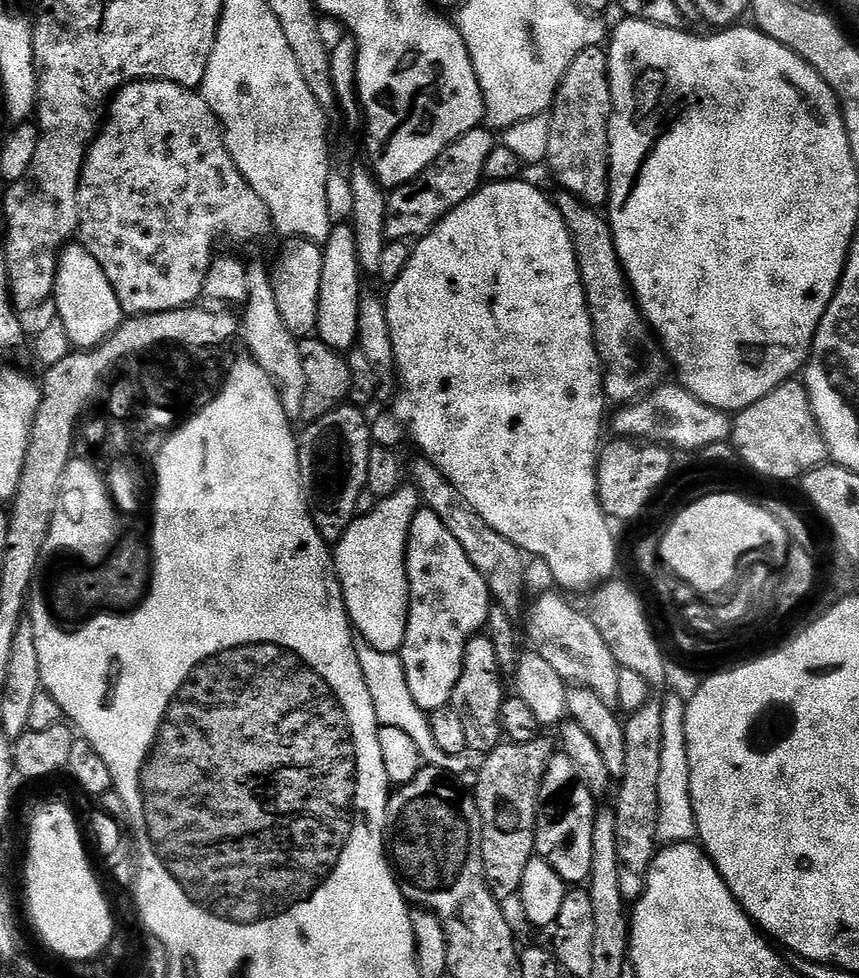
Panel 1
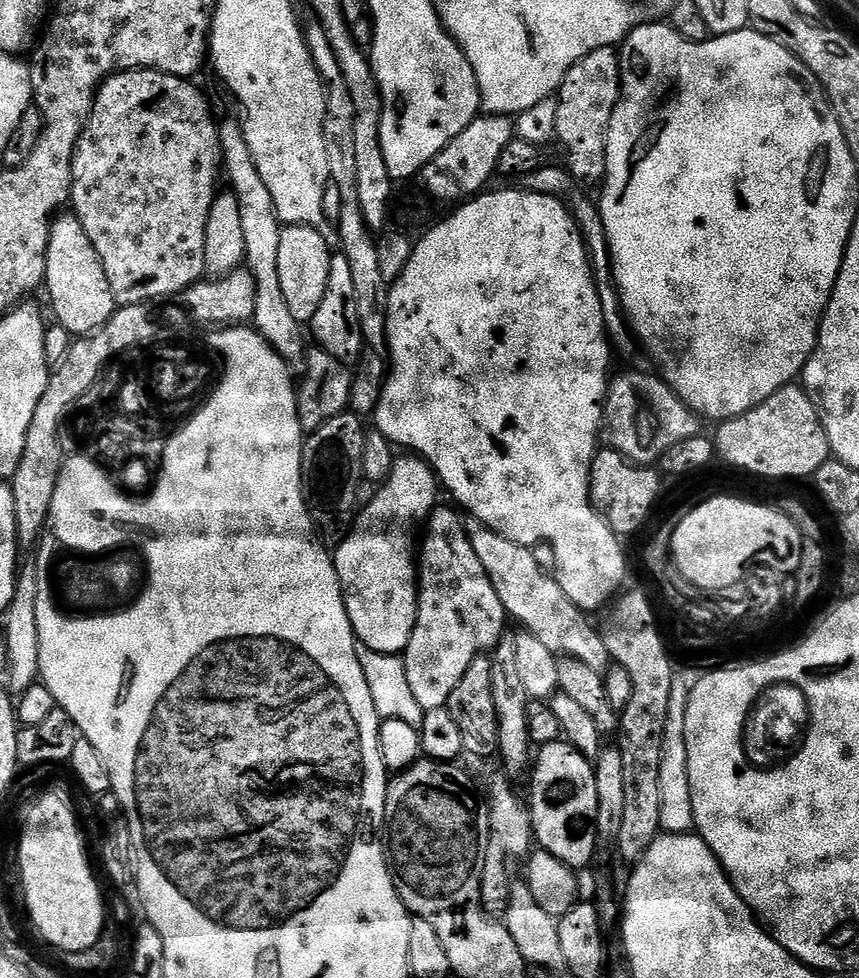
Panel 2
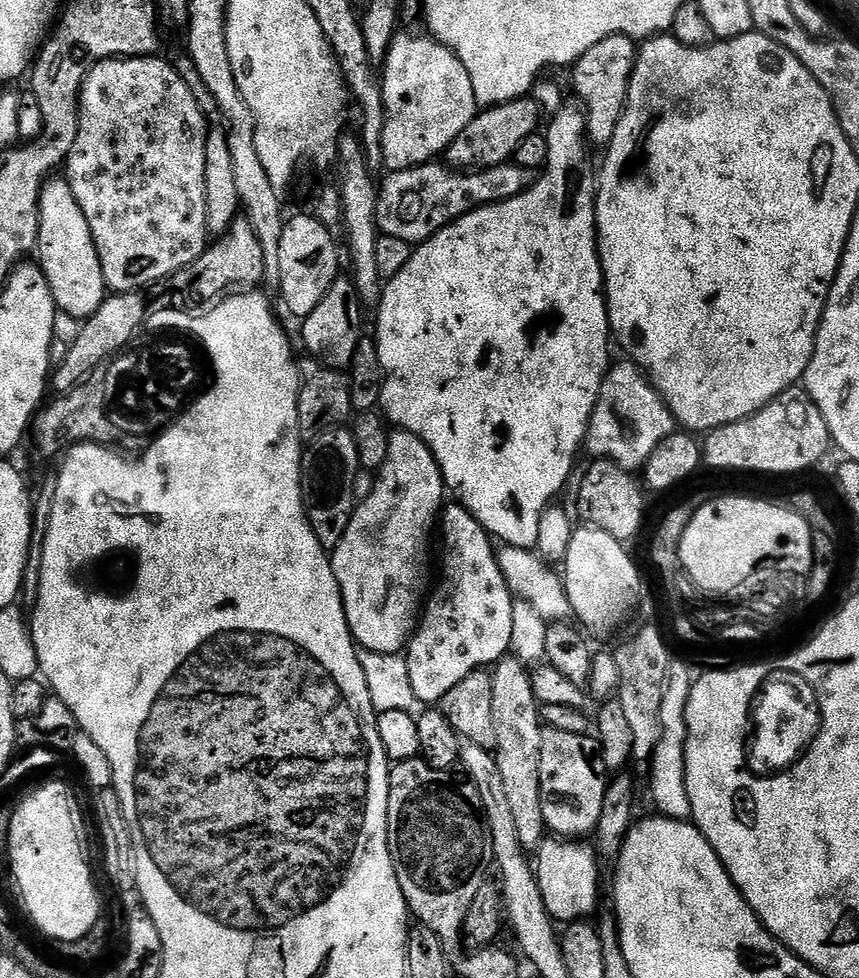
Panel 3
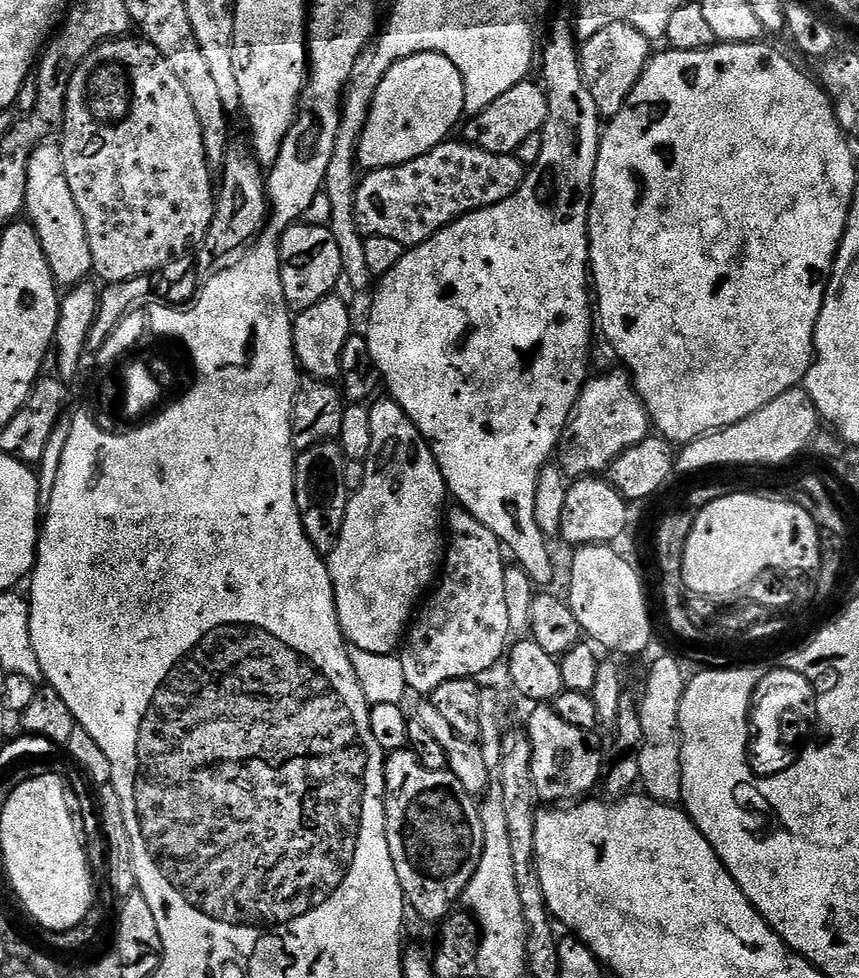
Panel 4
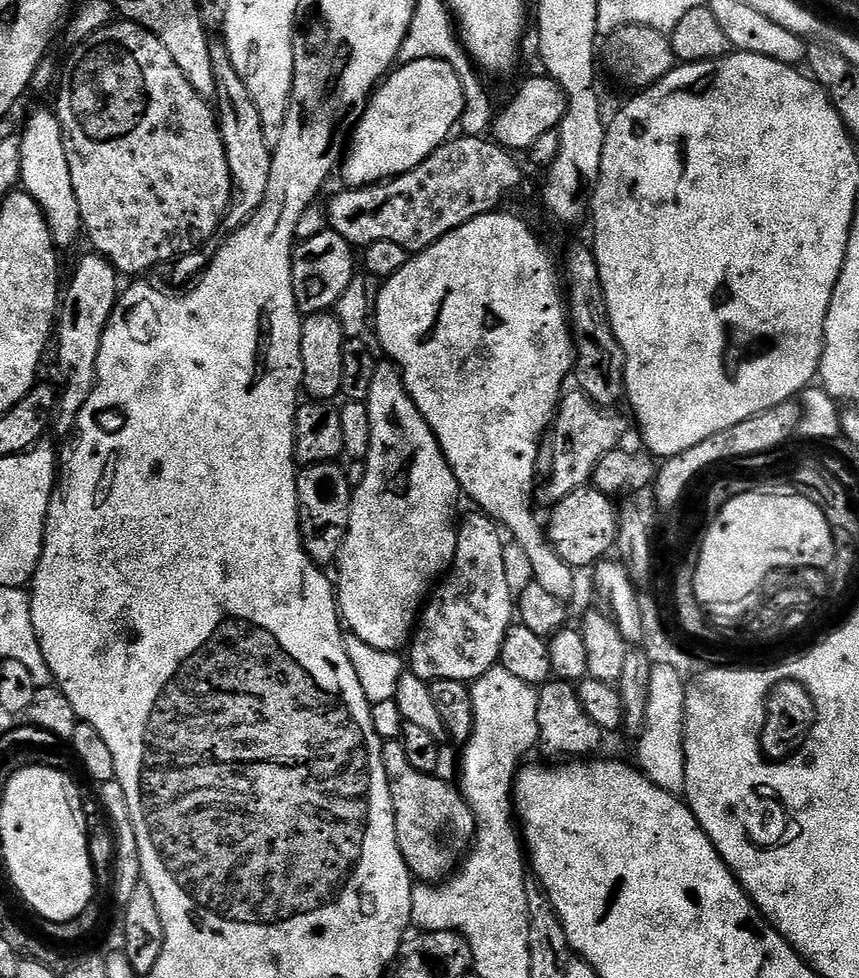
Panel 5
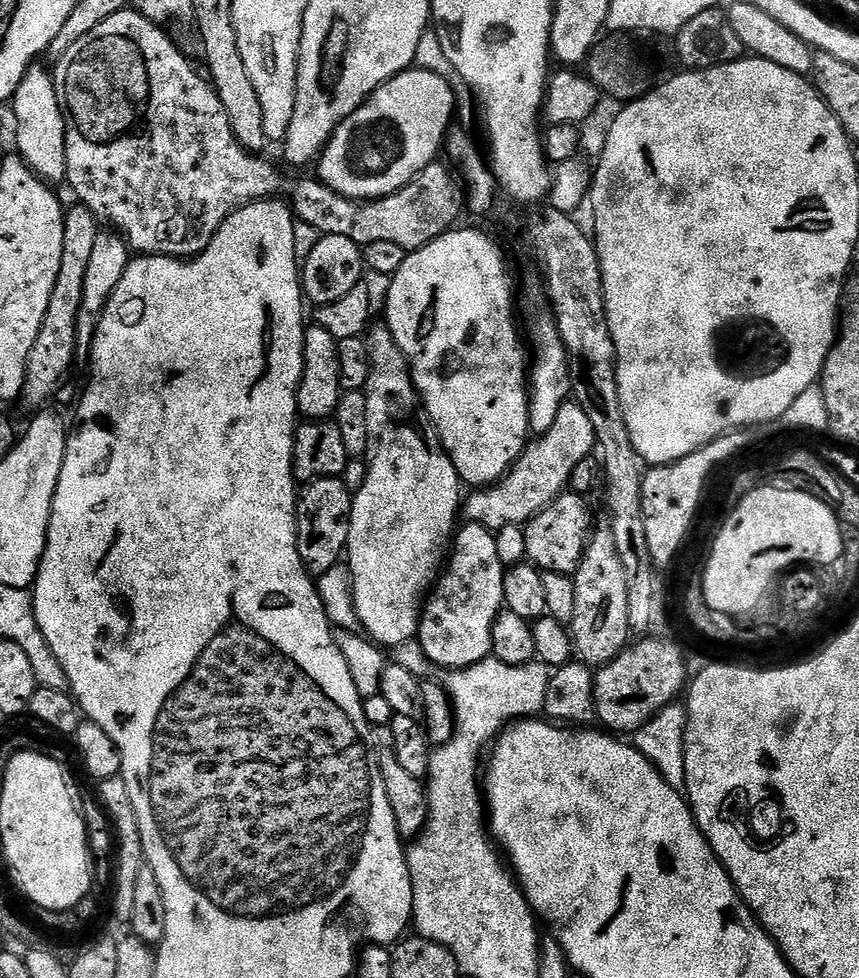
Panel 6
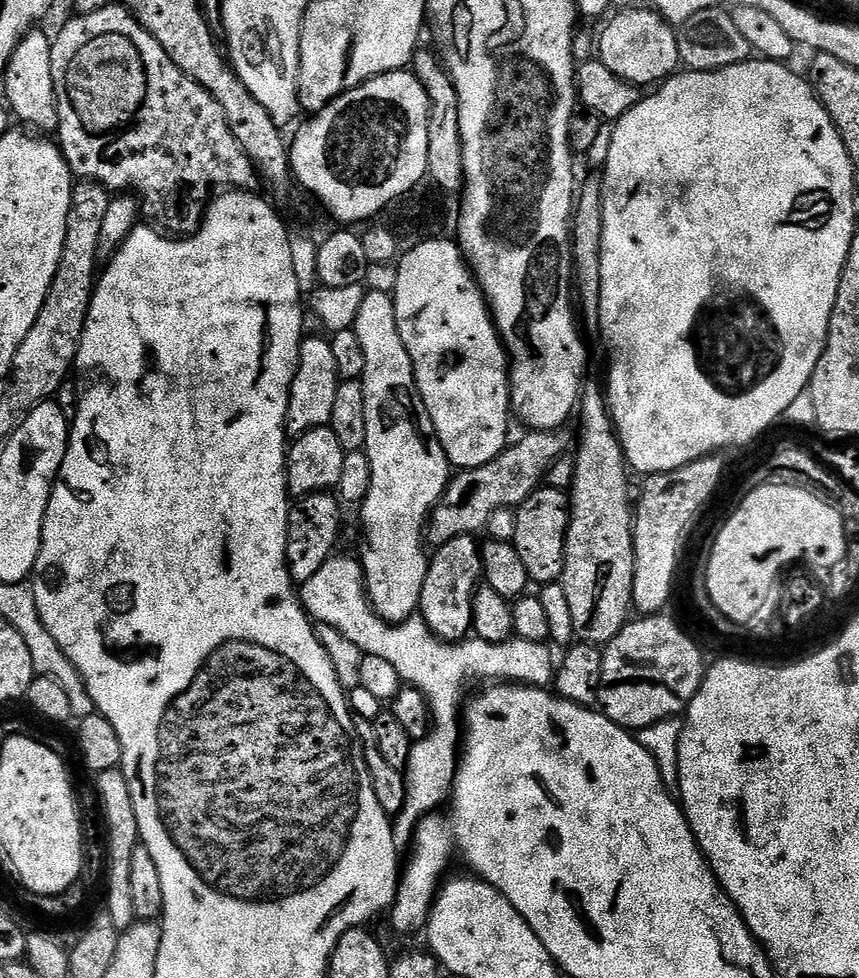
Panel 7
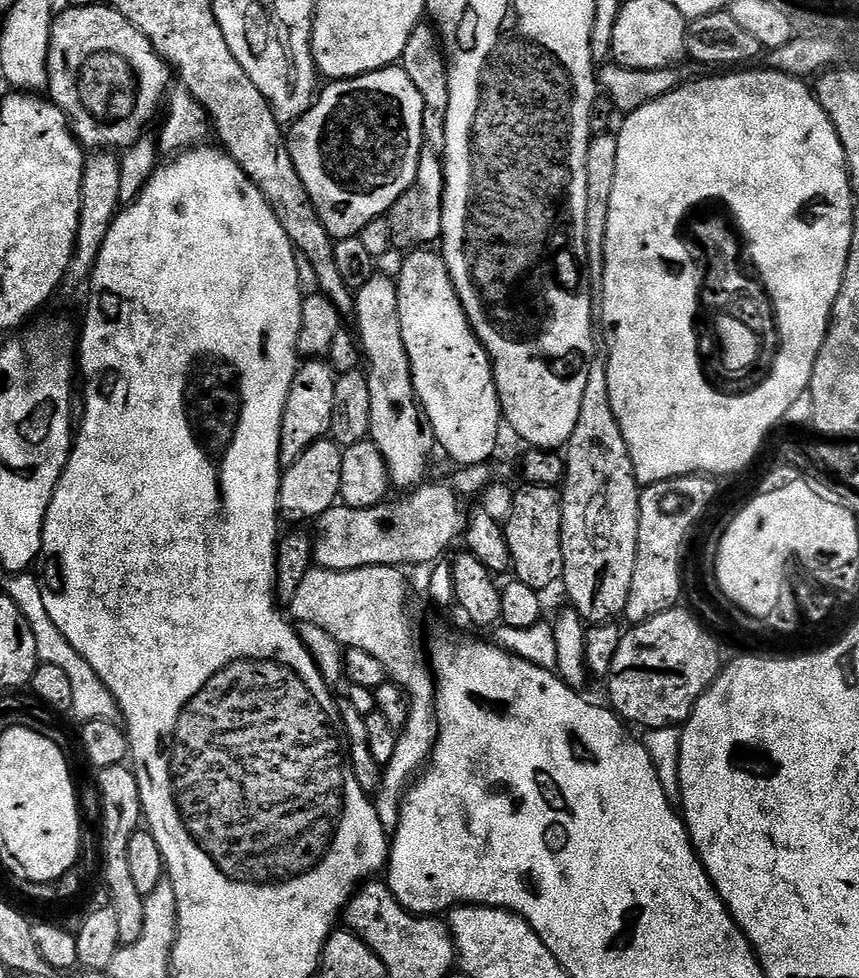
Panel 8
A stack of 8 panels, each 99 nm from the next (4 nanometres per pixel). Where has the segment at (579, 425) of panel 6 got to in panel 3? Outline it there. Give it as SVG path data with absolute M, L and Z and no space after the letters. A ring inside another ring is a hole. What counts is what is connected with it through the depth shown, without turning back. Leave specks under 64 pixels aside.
M631 362L613 363L604 375L600 400L588 423L583 447L592 458L609 460L633 474L643 469L658 444L674 431L672 412L659 392L652 387L649 377L643 375Z

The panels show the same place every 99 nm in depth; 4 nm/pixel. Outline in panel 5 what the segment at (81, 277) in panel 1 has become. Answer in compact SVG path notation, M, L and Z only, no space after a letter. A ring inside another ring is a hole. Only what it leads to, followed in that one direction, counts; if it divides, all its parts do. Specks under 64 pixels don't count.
M40 108L28 120L22 131L22 170L20 184L23 191L29 192L44 211L52 241L57 249L72 248L76 239L81 239L84 223L78 210L78 194L74 194L74 182L70 182L70 162L66 158L64 127L55 111Z

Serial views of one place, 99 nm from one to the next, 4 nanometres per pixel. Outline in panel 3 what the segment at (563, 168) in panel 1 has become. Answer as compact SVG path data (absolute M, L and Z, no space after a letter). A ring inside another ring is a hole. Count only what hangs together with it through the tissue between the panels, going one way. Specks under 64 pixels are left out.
M611 36L602 38L598 46L590 46L590 50L586 50L571 69L572 84L583 108L586 136L593 145L607 146L614 138L614 130L618 130L620 115L628 103L628 87L636 68L637 55L637 41L628 36Z

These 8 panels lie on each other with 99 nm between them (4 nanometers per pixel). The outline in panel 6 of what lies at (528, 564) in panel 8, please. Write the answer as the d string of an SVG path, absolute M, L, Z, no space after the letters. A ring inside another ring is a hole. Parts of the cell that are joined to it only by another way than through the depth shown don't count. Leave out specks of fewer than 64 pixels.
M566 490L546 510L523 525L526 534L526 557L540 569L541 573L557 572L572 576L582 562L584 548L588 545L593 531L592 512L588 509L587 499L574 491Z

